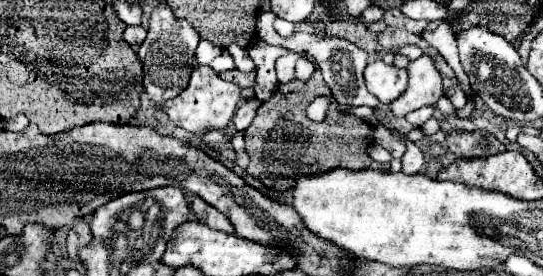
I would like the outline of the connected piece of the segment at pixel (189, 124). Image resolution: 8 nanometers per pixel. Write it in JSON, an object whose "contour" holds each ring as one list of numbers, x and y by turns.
{"contour":[[197,65,191,73,191,81,189,81,187,89,181,95,177,95,175,99,171,99,167,105,163,105,163,111,171,119,175,119,175,125,189,129,189,131,225,129,231,123,233,113,239,107,239,101,247,101,247,99,255,97,253,89,241,89,239,85,235,85,235,89,239,89,239,97,231,97,231,83,221,79,211,67]]}

